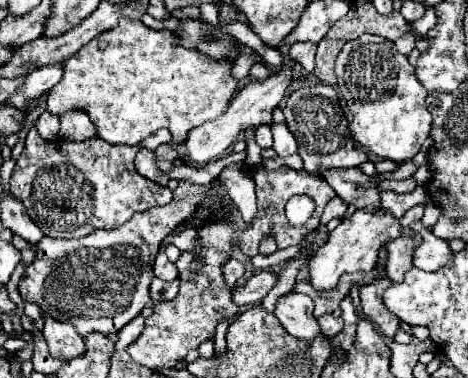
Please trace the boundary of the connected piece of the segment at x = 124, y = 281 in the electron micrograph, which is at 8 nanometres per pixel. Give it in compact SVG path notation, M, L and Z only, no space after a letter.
M182 179L174 189L174 199L168 205L136 213L128 223L112 231L94 231L82 239L42 237L36 243L34 261L28 265L18 283L22 301L36 303L48 317L74 325L82 337L90 333L118 333L152 303L152 263L160 251L160 245L172 229L190 221L198 207L206 206L208 191L212 191L211 183L196 185Z

